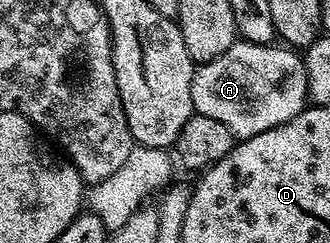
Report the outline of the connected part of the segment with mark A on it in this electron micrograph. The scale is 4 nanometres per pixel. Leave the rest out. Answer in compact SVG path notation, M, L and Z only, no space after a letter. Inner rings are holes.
M237 40L220 57L199 65L191 93L197 115L225 124L236 140L247 140L286 124L305 109L309 99L305 59L288 46Z

